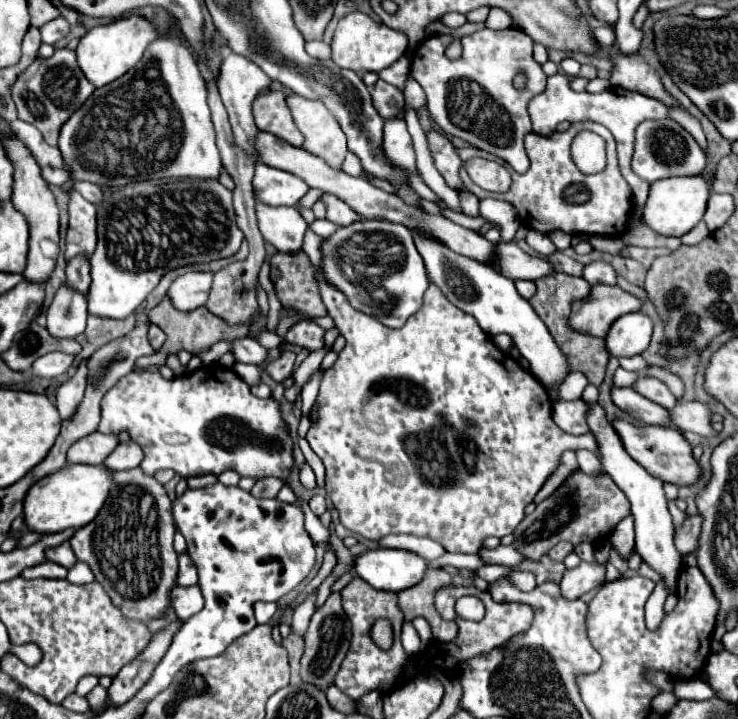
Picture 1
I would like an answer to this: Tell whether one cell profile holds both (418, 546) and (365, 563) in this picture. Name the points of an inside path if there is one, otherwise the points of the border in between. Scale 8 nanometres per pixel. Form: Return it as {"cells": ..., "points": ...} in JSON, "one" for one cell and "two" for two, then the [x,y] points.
{"cells":"two","points":[[380,547],[407,550],[408,552],[413,552],[414,554],[421,556],[422,558],[424,558],[424,560],[427,560],[428,562]]}

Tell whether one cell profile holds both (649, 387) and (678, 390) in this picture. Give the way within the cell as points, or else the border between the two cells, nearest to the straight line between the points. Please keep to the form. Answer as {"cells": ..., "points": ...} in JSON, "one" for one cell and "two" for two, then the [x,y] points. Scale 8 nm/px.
{"cells":"two","points":[[643,376],[662,380],[670,388],[670,391],[679,398]]}

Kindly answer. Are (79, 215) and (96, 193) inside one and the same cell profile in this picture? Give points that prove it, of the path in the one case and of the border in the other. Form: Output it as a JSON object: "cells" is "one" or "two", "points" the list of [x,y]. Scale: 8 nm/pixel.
{"cells":"two","points":[[72,189],[74,189],[76,192],[79,192],[86,200],[88,200],[88,202],[95,204],[97,207]]}

